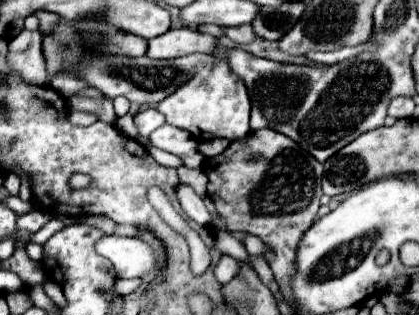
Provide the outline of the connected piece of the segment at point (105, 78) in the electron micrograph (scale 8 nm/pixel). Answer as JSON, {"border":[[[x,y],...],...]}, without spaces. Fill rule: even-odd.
{"border":[[[59,19],[51,33],[43,35],[43,57],[47,63],[47,73],[53,77],[57,73],[71,73],[85,81],[91,87],[97,87],[103,95],[115,99],[119,95],[127,97],[131,103],[147,103],[155,105],[163,101],[171,91],[175,91],[179,85],[185,83],[187,77],[191,77],[197,63],[205,61],[203,53],[193,53],[187,57],[177,59],[149,59],[143,57],[125,57],[125,55],[109,55],[103,59],[103,55],[91,53],[87,47],[81,45],[79,31],[65,19]]]}

